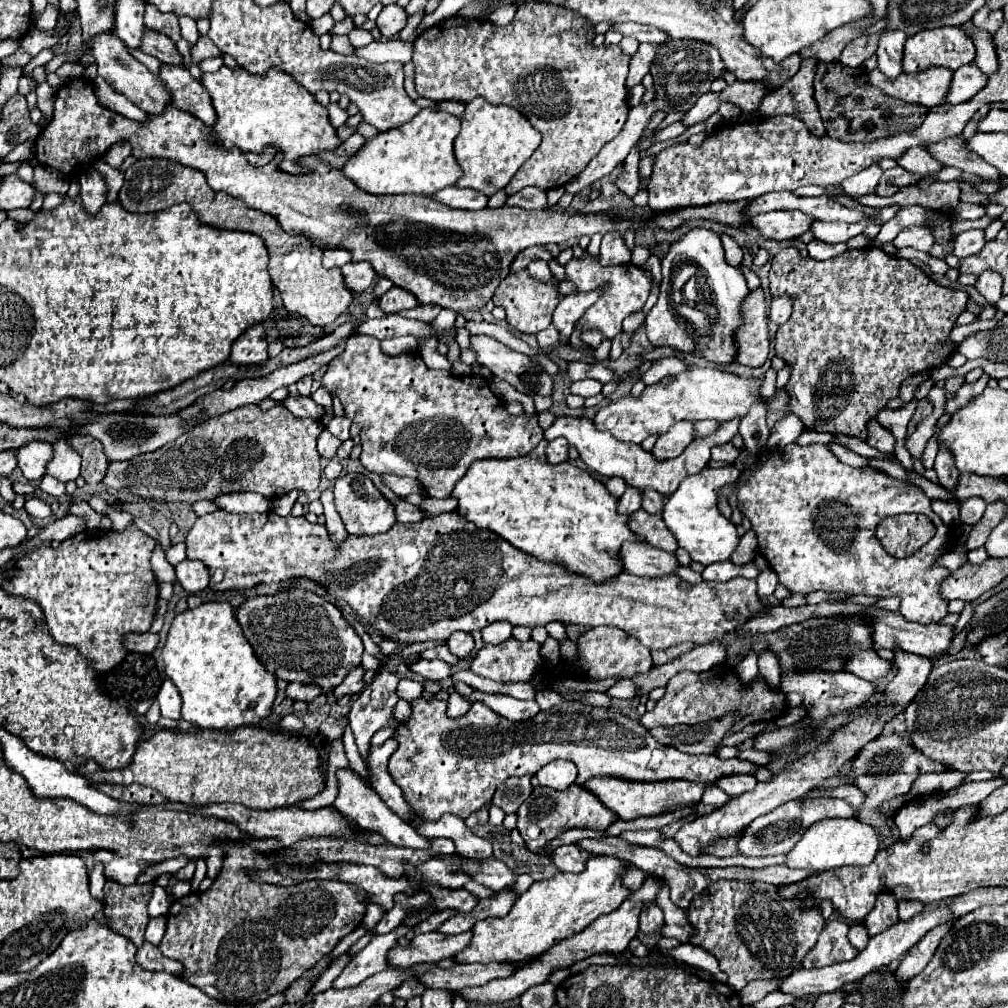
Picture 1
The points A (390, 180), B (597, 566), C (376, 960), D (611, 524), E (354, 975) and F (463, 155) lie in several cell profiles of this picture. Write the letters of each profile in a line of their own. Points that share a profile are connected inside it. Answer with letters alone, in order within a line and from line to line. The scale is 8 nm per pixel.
A
B D
C E
F

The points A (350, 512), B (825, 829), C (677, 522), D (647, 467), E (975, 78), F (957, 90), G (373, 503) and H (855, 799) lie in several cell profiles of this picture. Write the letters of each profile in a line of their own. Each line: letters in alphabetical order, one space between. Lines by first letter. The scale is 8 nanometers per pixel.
A G
B
C
D
E F
H

